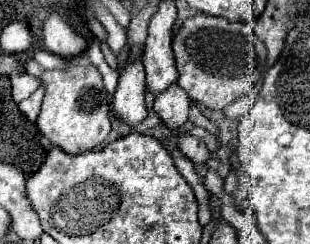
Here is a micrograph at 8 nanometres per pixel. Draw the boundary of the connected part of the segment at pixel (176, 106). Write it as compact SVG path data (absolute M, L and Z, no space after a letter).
M172 84L168 90L156 96L153 108L154 112L166 122L166 126L176 130L188 120L190 98L180 86Z

